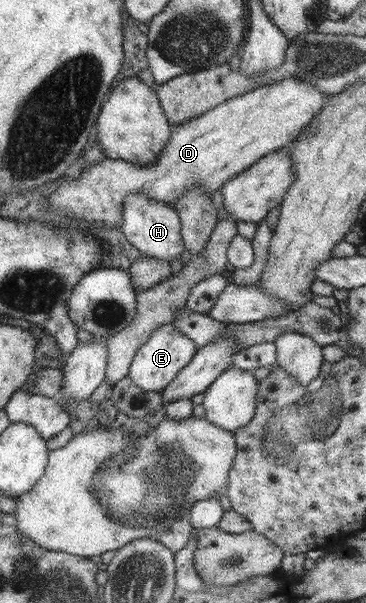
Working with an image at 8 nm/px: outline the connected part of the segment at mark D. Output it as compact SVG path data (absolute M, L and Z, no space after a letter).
M286 77L274 81L241 96L232 97L225 103L210 109L209 112L174 126L166 148L154 163L133 165L123 160L106 157L103 161L87 167L87 171L83 171L79 179L63 183L47 197L50 204L43 206L46 209L54 208L54 211L59 211L61 215L73 215L75 219L89 221L95 227L120 227L123 223L123 200L129 194L143 194L166 204L176 203L178 197L191 186L199 186L212 195L219 187L223 187L227 180L249 169L268 153L284 149L292 141L296 141L296 137L300 136L313 117L320 113L326 100L327 96L318 87L298 77Z

